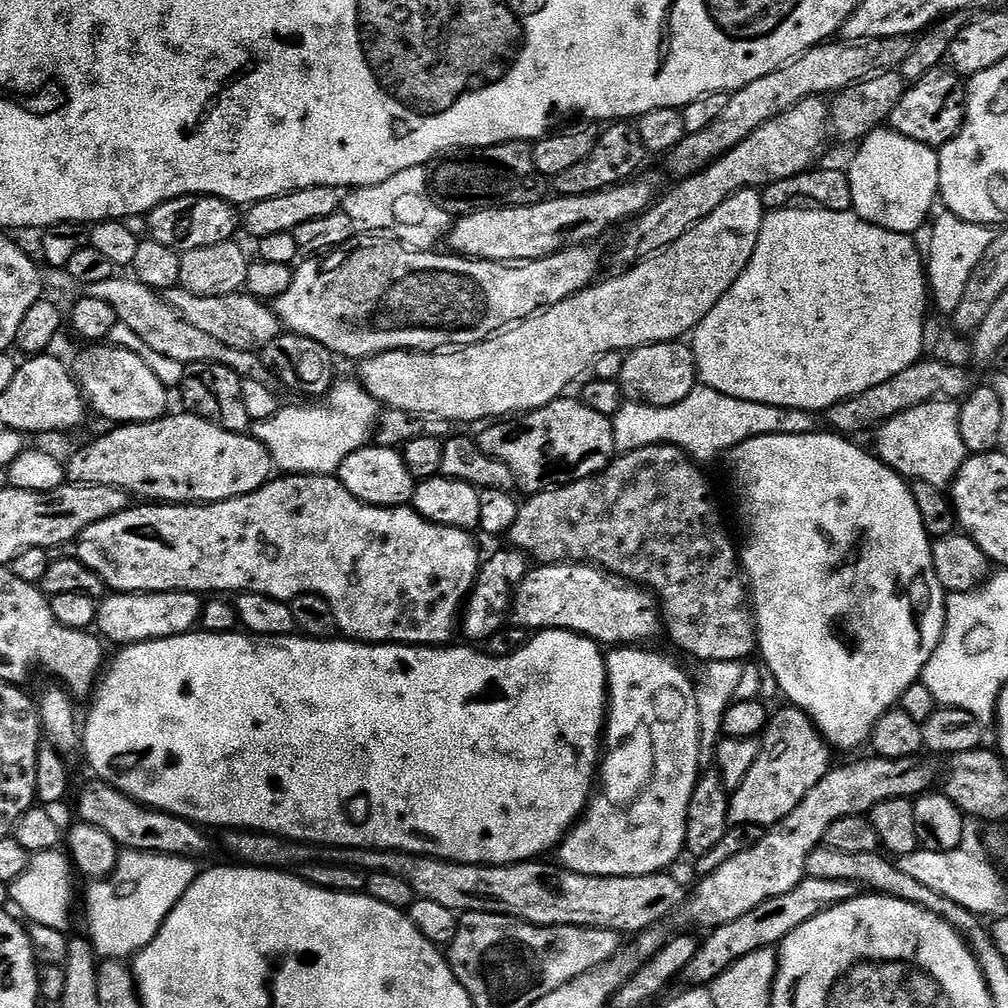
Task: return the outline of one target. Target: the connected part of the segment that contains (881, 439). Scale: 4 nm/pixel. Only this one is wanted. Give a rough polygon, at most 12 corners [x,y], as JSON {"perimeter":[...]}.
{"perimeter":[[931,400],[875,429],[875,455],[947,489],[970,455],[960,404]]}

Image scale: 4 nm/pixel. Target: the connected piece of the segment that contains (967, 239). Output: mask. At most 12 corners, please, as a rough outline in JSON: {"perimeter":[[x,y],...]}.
{"perimeter":[[950,211],[933,219],[929,299],[950,316],[997,231]]}

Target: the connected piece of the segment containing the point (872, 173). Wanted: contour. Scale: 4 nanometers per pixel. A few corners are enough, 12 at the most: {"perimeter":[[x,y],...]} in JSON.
{"perimeter":[[872,132],[847,169],[852,211],[916,234],[939,151]]}

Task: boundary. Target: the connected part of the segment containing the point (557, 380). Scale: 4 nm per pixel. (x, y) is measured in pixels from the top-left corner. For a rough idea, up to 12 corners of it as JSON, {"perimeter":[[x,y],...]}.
{"perimeter":[[763,195],[481,344],[383,352],[385,409],[532,412],[604,354],[691,334],[746,270]]}

